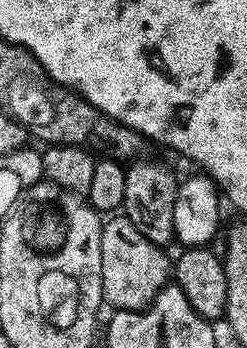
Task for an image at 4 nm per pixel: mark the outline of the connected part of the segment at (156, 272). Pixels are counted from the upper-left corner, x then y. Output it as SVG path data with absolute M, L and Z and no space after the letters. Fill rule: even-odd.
M124 214L106 219L101 226L101 299L110 309L123 312L139 312L147 308L171 280L171 256L164 252L162 245L150 240L146 233L129 221Z

